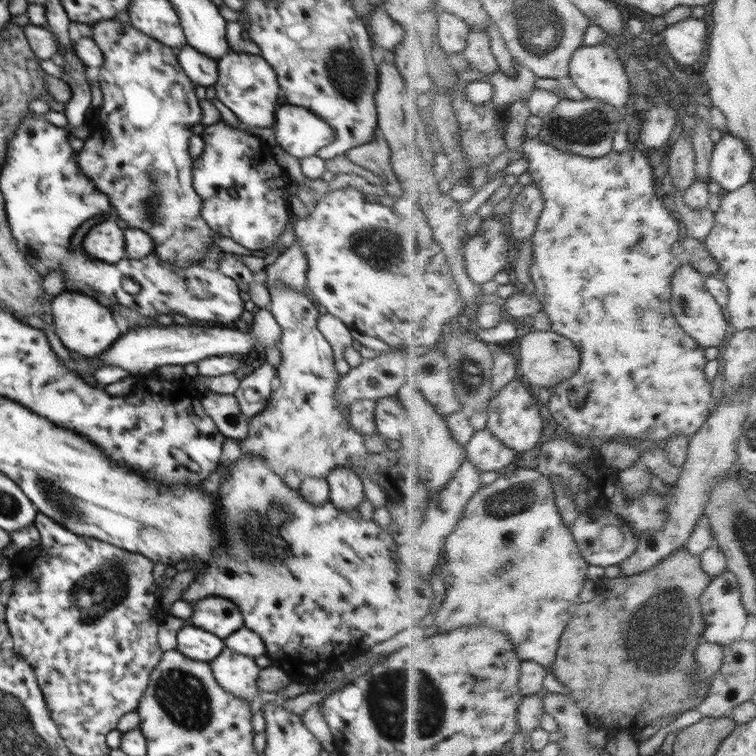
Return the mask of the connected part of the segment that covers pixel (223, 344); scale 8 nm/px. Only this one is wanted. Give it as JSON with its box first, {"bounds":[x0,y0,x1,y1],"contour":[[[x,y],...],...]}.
{"bounds":[58,306,282,377],"contour":[[[267,306],[255,310],[252,329],[248,332],[233,327],[202,328],[202,326],[180,326],[180,324],[176,324],[176,326],[147,326],[144,324],[129,328],[106,351],[96,355],[96,358],[100,356],[98,365],[92,365],[90,358],[76,357],[76,361],[74,358],[64,361],[58,357],[58,360],[66,366],[69,372],[78,377],[94,374],[100,367],[110,365],[119,366],[129,374],[151,374],[158,366],[187,365],[214,355],[246,355],[250,351],[254,351],[256,346],[266,348],[266,345],[279,344],[280,337],[282,337],[282,330]]]}

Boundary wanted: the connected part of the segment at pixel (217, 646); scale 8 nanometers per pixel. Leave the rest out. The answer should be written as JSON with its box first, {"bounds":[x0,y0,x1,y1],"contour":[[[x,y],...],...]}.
{"bounds":[177,626,224,662],"contour":[[[182,626],[177,634],[177,649],[192,660],[209,662],[224,650],[224,640],[196,626]]]}

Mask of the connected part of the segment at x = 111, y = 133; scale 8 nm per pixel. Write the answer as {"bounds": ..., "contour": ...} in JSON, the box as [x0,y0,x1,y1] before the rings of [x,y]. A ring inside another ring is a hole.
{"bounds":[76,20,214,269],"contour":[[[102,20],[90,24],[100,51],[104,53],[104,64],[99,67],[98,82],[103,92],[103,103],[96,116],[102,118],[98,135],[86,139],[84,147],[76,151],[76,162],[96,184],[96,188],[108,196],[116,208],[119,218],[133,229],[142,229],[154,242],[153,254],[162,263],[190,269],[202,261],[214,247],[214,230],[202,218],[202,197],[193,187],[193,158],[188,151],[192,128],[201,124],[200,99],[196,96],[194,84],[186,76],[178,62],[178,50],[163,45],[153,37],[144,35],[131,23],[117,20]]]}

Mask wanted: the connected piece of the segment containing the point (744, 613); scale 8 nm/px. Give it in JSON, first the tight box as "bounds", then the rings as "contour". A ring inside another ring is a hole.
{"bounds":[702,572,750,646],"contour":[[[726,572],[719,577],[714,577],[713,584],[702,596],[702,607],[704,607],[704,614],[708,619],[708,626],[704,632],[704,637],[708,641],[728,646],[742,640],[750,613],[742,599],[742,581],[736,573]]]}

